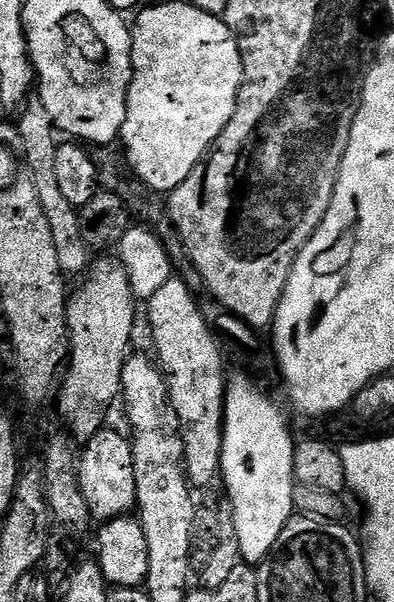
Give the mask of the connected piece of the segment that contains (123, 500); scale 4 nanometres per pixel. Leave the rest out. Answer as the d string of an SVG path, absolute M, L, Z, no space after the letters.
M105 428L83 443L78 454L80 491L88 505L89 515L100 518L101 523L109 522L129 513L136 506L136 485L134 484L134 460L132 444L116 430Z

